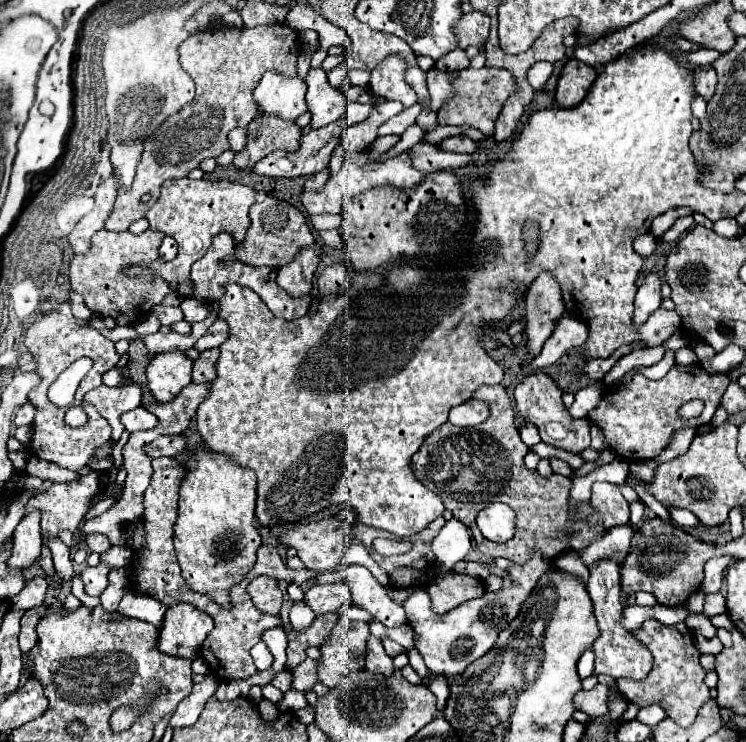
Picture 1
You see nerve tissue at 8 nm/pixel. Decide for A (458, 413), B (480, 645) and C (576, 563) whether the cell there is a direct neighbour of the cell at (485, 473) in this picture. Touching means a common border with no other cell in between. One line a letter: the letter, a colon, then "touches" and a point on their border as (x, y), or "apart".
A: touches (476, 424)
B: touches (531, 557)
C: touches (562, 552)

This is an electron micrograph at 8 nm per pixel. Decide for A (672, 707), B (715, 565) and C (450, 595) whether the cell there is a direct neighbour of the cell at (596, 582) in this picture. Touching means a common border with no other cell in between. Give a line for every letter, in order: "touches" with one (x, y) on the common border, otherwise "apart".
A: touches (652, 659)
B: apart
C: apart

